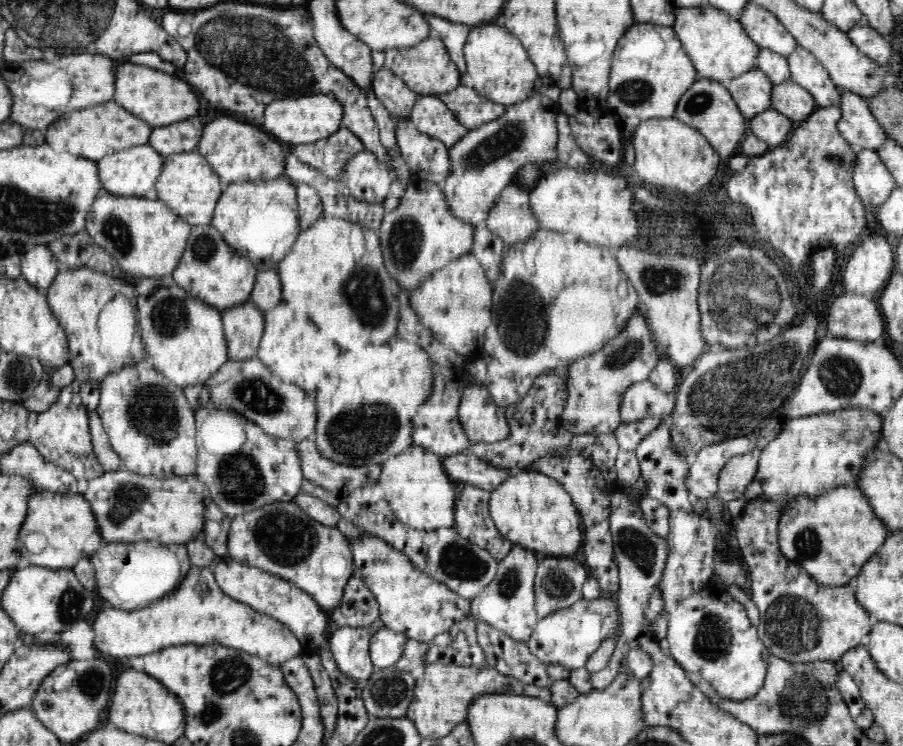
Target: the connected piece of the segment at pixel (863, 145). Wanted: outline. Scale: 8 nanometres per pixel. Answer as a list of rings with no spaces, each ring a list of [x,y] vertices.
[[[848,89],[839,90],[841,117],[837,121],[837,127],[840,134],[856,153],[860,152],[860,149],[876,151],[885,141],[886,131],[869,112],[868,103],[864,98]]]

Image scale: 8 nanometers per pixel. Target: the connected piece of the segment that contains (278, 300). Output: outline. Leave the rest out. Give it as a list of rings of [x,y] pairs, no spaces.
[[[277,270],[257,271],[249,300],[263,314],[282,303],[281,282]]]

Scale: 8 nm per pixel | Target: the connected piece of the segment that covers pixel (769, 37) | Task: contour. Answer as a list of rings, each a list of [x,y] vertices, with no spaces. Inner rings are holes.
[[[748,1],[741,9],[738,19],[745,33],[760,49],[769,48],[787,57],[798,45],[797,40],[772,12],[752,1]]]

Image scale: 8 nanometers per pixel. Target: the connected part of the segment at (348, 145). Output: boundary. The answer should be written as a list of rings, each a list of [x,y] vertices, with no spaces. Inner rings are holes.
[[[346,127],[337,130],[327,139],[312,144],[291,147],[294,155],[304,164],[334,180],[342,180],[347,163],[365,150],[363,142]]]

